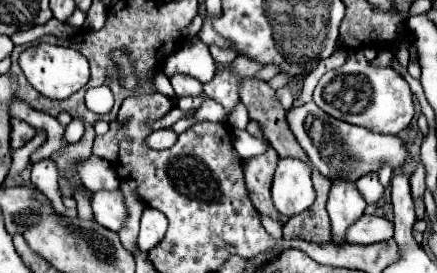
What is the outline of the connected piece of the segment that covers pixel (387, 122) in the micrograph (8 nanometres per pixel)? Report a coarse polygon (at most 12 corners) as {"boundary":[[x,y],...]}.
{"boundary":[[361,50],[327,72],[313,100],[329,116],[399,134],[413,92]]}

